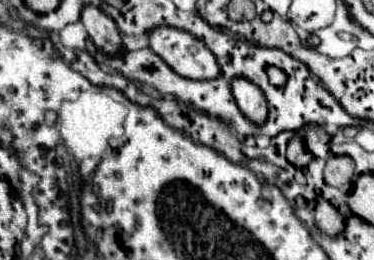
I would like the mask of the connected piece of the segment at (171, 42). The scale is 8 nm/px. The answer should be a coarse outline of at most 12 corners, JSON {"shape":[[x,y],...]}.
{"shape":[[158,26],[148,44],[182,78],[220,74],[206,44]]}

